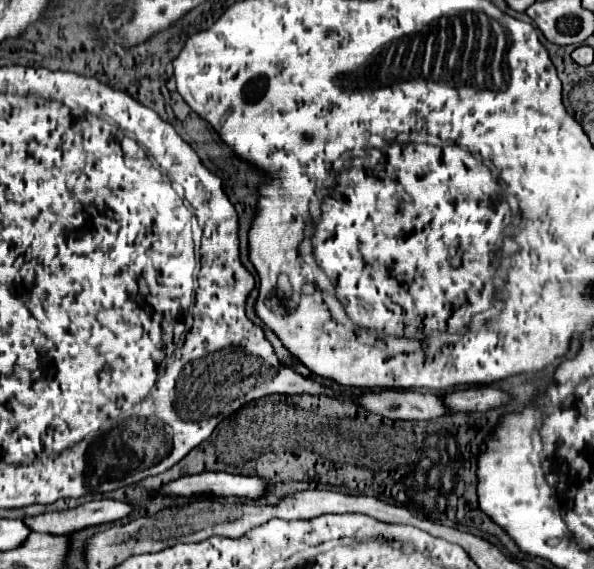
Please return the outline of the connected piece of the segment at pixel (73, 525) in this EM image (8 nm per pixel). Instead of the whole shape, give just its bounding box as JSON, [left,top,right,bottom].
[25,500,135,534]

